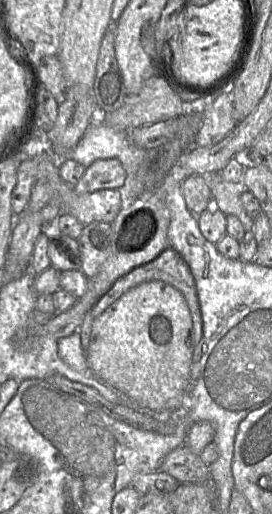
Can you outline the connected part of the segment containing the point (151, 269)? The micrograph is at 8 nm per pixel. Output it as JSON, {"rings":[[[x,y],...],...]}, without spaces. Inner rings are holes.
{"rings":[[[168,246],[152,261],[132,269],[129,273],[117,279],[111,286],[111,288],[95,303],[91,311],[85,315],[84,320],[79,328],[82,349],[88,355],[87,349],[89,347],[89,343],[87,340],[87,336],[90,336],[91,334],[92,323],[96,317],[98,317],[107,307],[109,307],[112,303],[114,303],[130,289],[142,283],[156,280],[165,282],[175,287],[182,293],[187,302],[193,324],[192,350],[194,350],[192,353],[192,361],[190,366],[191,383],[193,386],[193,383],[197,380],[197,377],[199,375],[200,362],[202,358],[201,339],[203,336],[203,329],[201,311],[193,275],[183,258],[171,246]]]}

